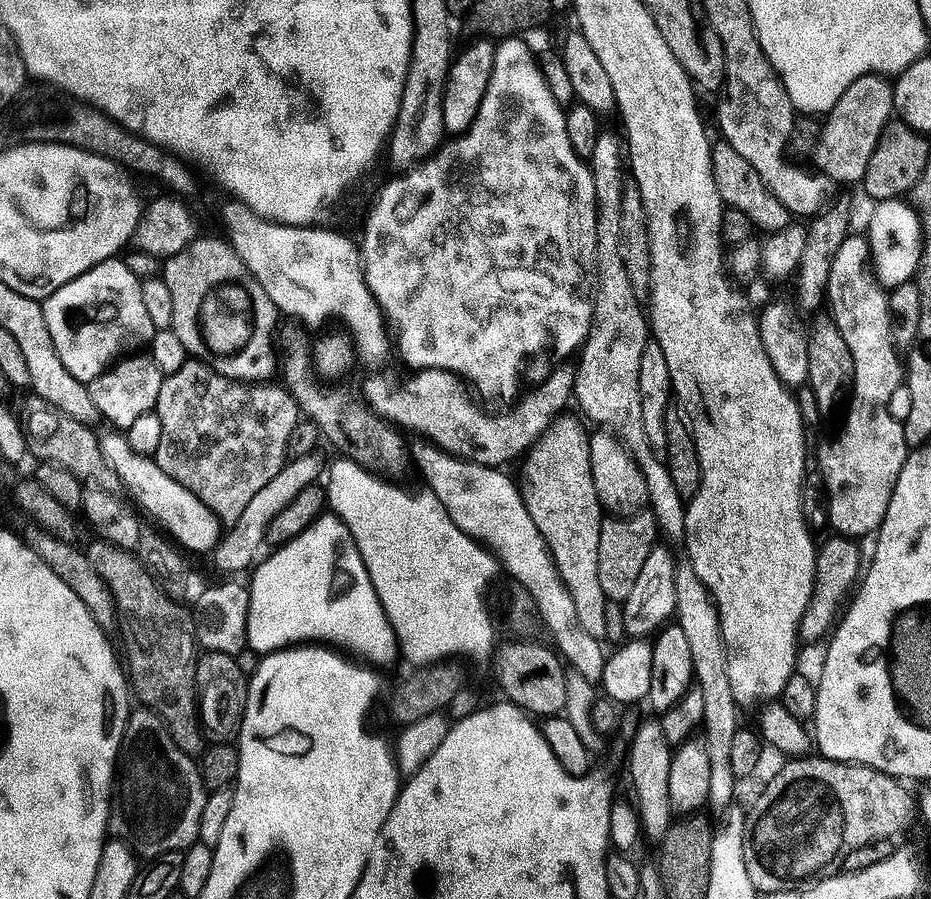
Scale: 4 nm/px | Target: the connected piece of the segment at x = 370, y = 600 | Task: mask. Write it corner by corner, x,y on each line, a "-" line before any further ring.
321,514
301,536
289,544
279,545
273,552
276,553
260,569
257,567
251,573
248,614
248,648
251,651
267,654
315,642
320,646
335,646
353,657
361,656
356,658
372,666
380,666
376,664
384,664
398,656
396,631
374,590
374,582
354,542
354,534
350,534
336,515

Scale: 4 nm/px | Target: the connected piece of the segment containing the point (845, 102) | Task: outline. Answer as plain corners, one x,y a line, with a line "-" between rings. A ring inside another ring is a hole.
863,76
846,90
846,94
828,113
829,120
814,154
815,171
830,178
836,186
863,185
866,170
870,170
870,158
895,115
893,90
893,83
881,76

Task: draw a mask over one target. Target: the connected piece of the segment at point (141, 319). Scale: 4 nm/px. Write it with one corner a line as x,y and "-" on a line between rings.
119,259
107,260
94,270
71,280
43,301
46,326
62,366
83,384
94,382
113,364
151,345
157,330
142,298
142,280

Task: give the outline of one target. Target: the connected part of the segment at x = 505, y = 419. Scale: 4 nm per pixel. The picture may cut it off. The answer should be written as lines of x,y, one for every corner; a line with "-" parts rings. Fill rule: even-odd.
571,367
560,368
541,388
528,397
525,395
515,405
517,408
513,412
505,416
487,416
460,393
461,385
453,382
449,373
420,370
409,376
412,377
401,388
395,388
384,376
370,377
364,384
365,390
372,392
370,407
389,424
399,426
405,433
417,432
420,435
417,437
435,444
443,452
459,456
462,460
472,460
487,468
499,469
508,466
504,464
514,463
516,459
519,461
532,451
557,416
567,409
564,407
568,400
570,404
570,393
576,386
575,371

